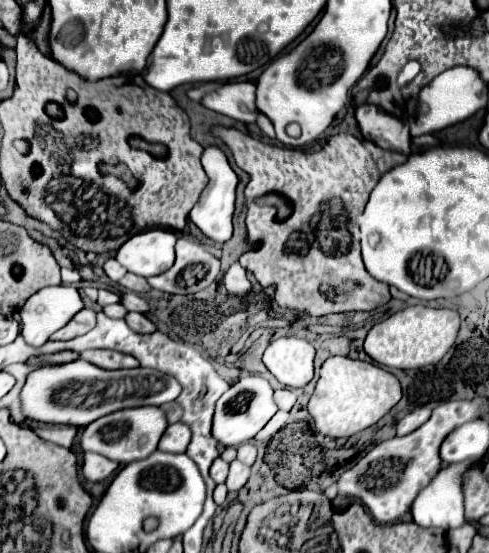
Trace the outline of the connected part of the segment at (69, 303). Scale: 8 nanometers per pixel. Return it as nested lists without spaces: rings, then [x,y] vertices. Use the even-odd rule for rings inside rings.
[[[64,285],[45,287],[36,294],[32,294],[32,298],[26,300],[26,304],[20,310],[22,322],[26,324],[26,337],[24,337],[26,344],[30,344],[34,348],[40,348],[42,344],[46,344],[50,340],[50,336],[58,328],[64,328],[84,308],[78,290],[76,292],[72,292],[72,290],[76,290],[76,288]]]

